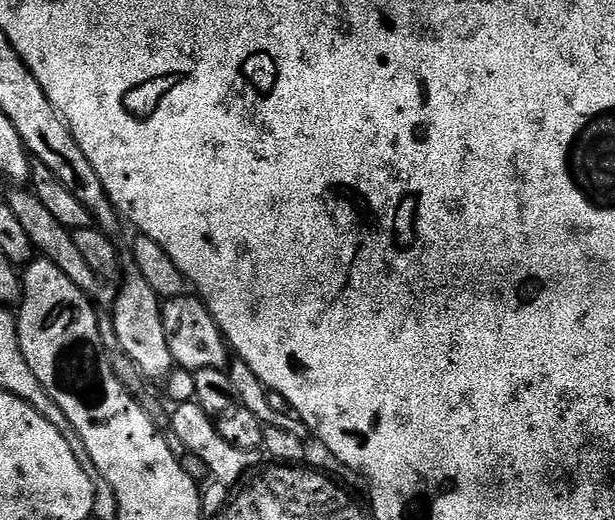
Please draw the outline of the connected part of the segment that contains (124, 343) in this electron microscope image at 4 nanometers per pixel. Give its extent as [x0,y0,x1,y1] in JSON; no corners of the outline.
[112,267,175,380]

